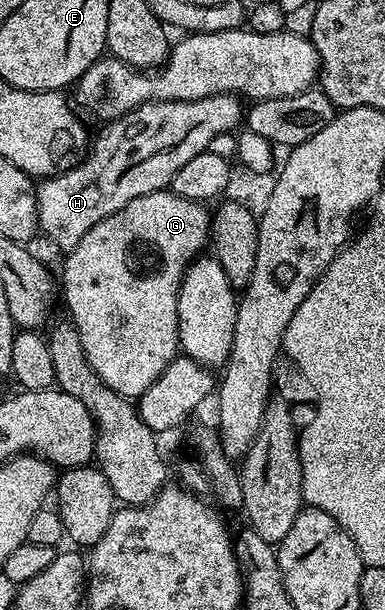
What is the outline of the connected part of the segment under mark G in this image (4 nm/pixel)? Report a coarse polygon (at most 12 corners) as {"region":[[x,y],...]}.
{"region":[[142,195],[67,250],[90,367],[139,399],[178,339],[206,209]]}

